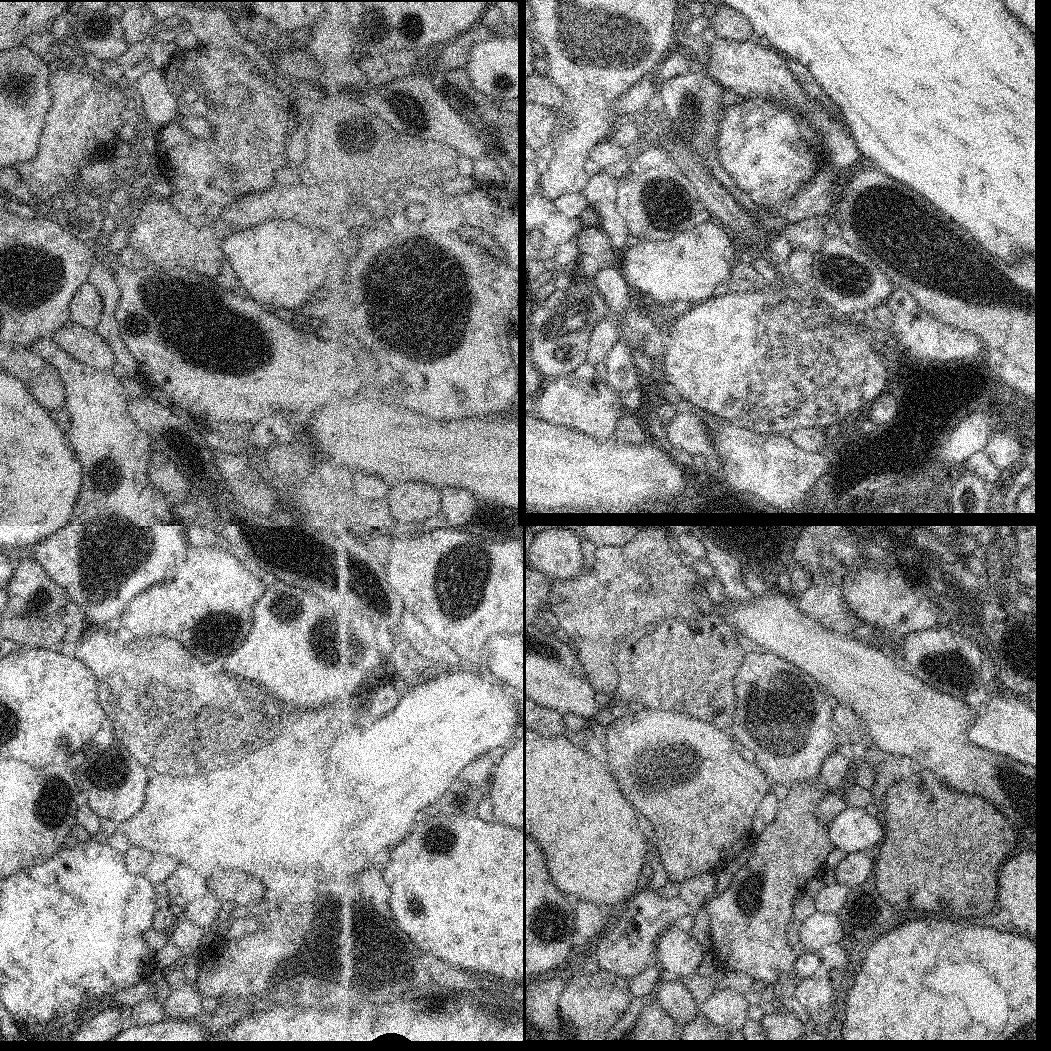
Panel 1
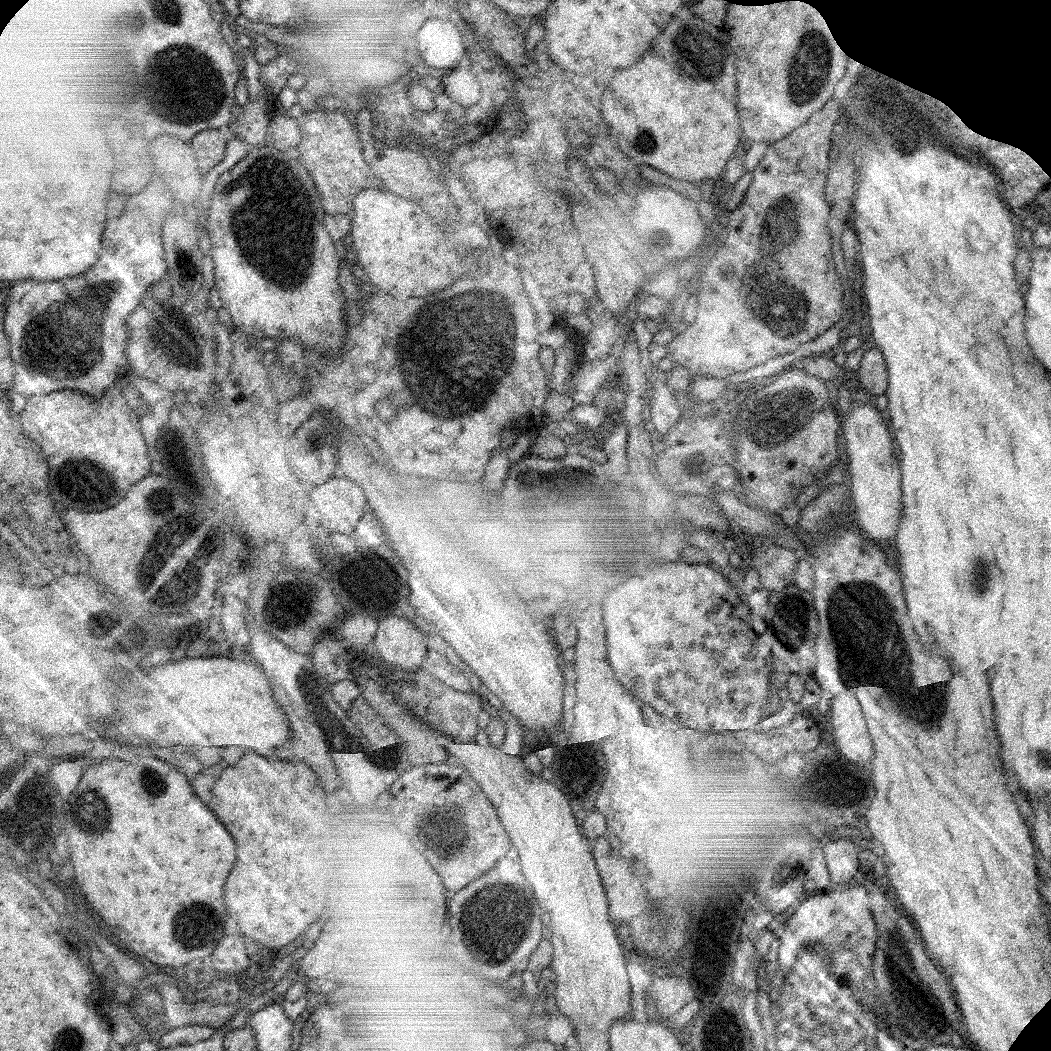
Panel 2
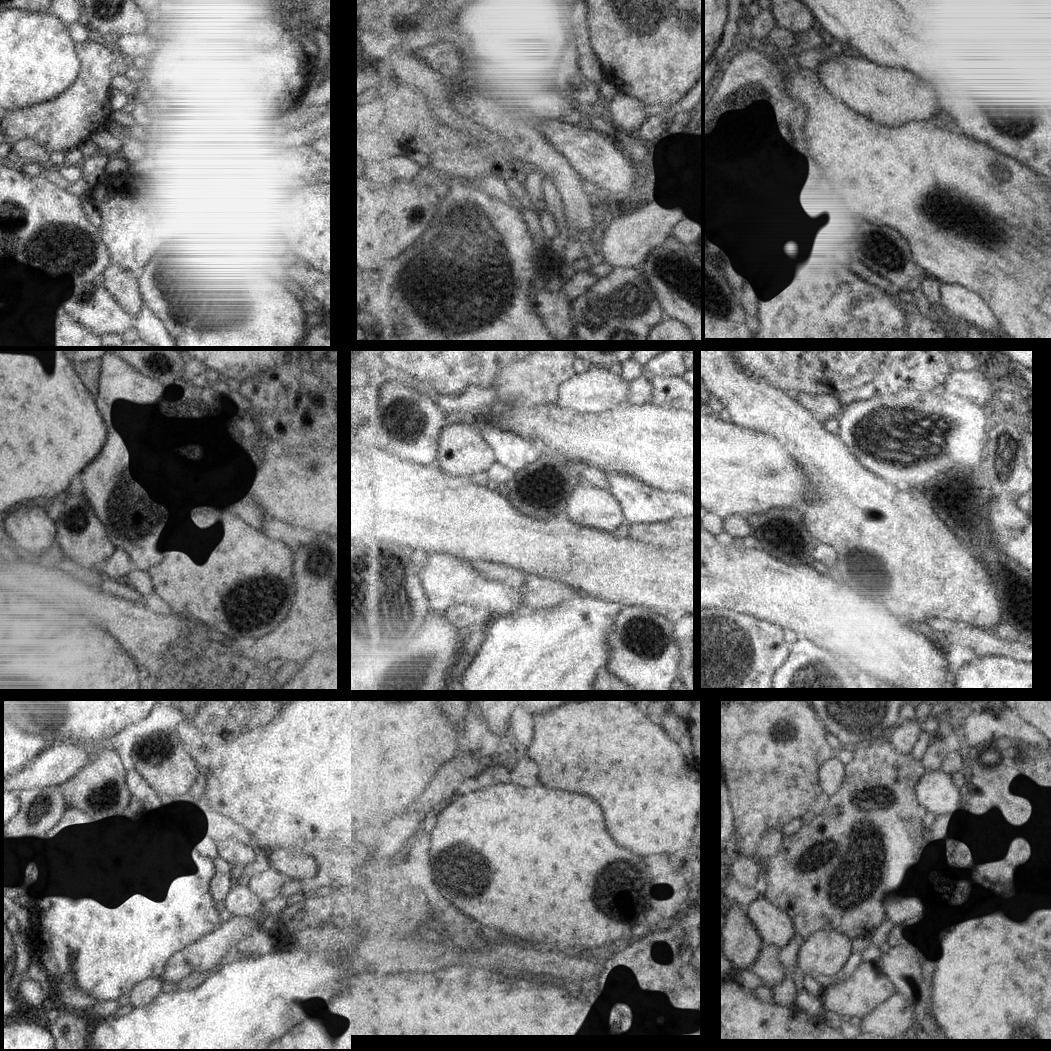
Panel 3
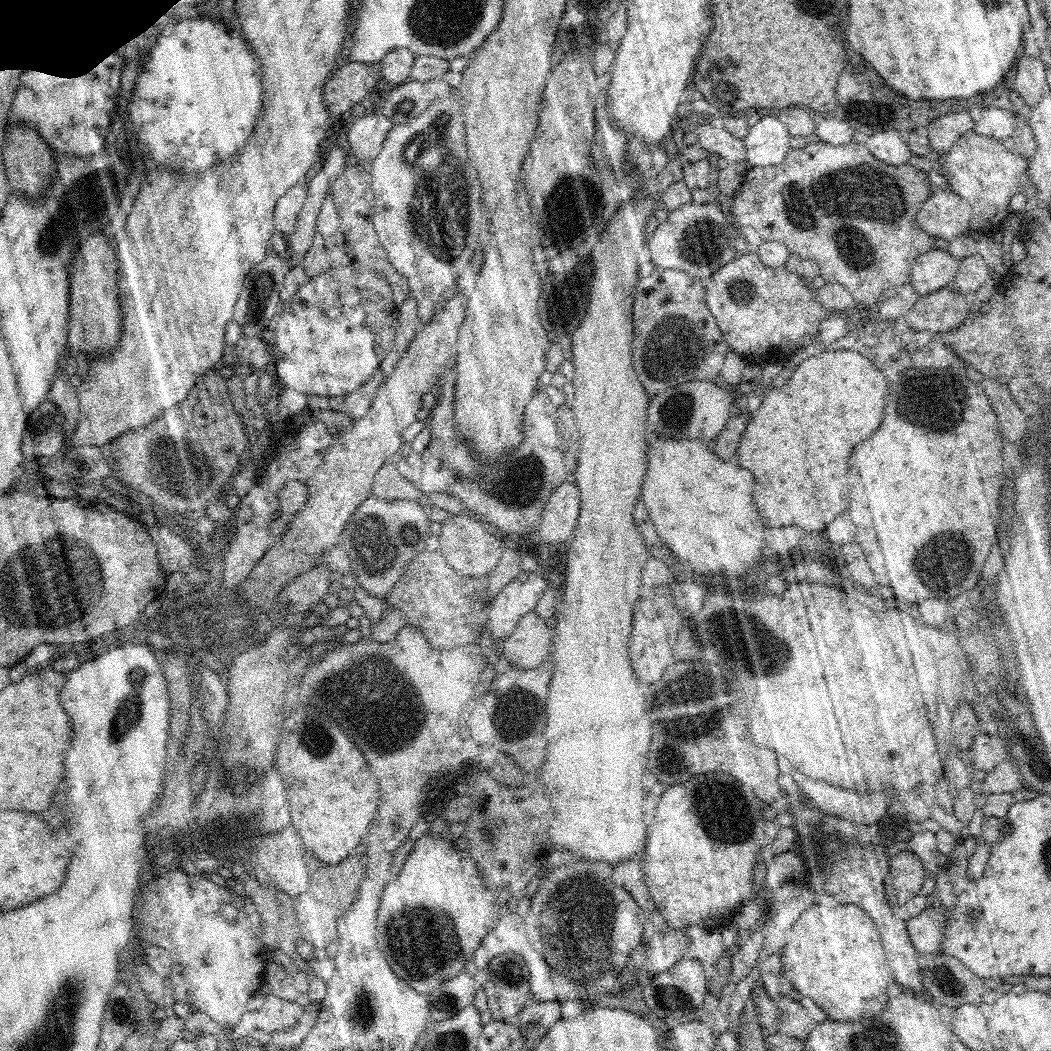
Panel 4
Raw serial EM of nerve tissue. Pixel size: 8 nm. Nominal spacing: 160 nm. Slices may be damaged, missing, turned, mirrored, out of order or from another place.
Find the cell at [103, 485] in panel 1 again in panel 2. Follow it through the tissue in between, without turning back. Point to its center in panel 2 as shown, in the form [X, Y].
[70, 334]

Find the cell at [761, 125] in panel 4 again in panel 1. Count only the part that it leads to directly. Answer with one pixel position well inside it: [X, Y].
[855, 832]

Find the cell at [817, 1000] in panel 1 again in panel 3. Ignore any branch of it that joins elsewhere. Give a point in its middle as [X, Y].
[903, 965]

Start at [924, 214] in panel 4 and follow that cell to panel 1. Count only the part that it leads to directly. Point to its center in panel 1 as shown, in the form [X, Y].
[727, 1010]

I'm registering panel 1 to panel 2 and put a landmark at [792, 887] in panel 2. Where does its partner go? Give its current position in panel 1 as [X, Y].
[985, 495]

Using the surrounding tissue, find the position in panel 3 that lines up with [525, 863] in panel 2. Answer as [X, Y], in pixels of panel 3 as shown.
[799, 634]

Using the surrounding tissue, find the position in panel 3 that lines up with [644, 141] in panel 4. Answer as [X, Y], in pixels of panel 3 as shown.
[925, 658]

